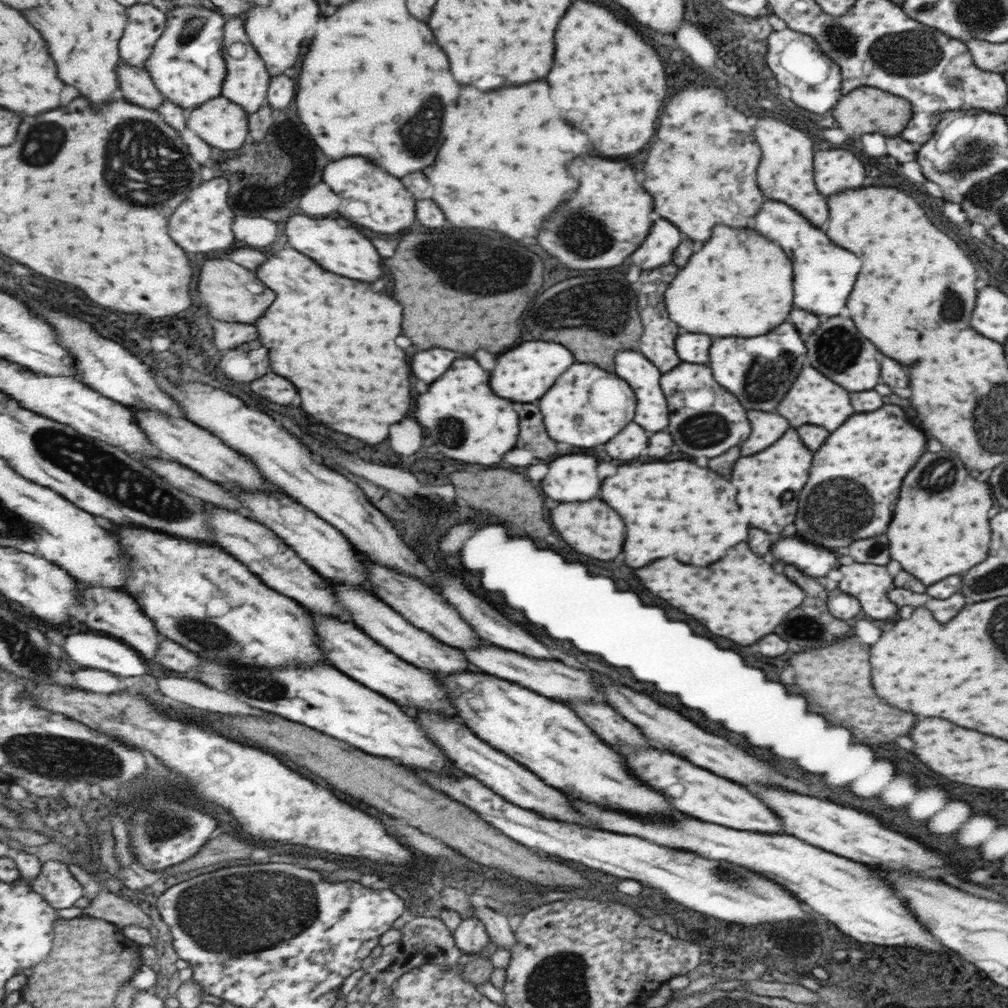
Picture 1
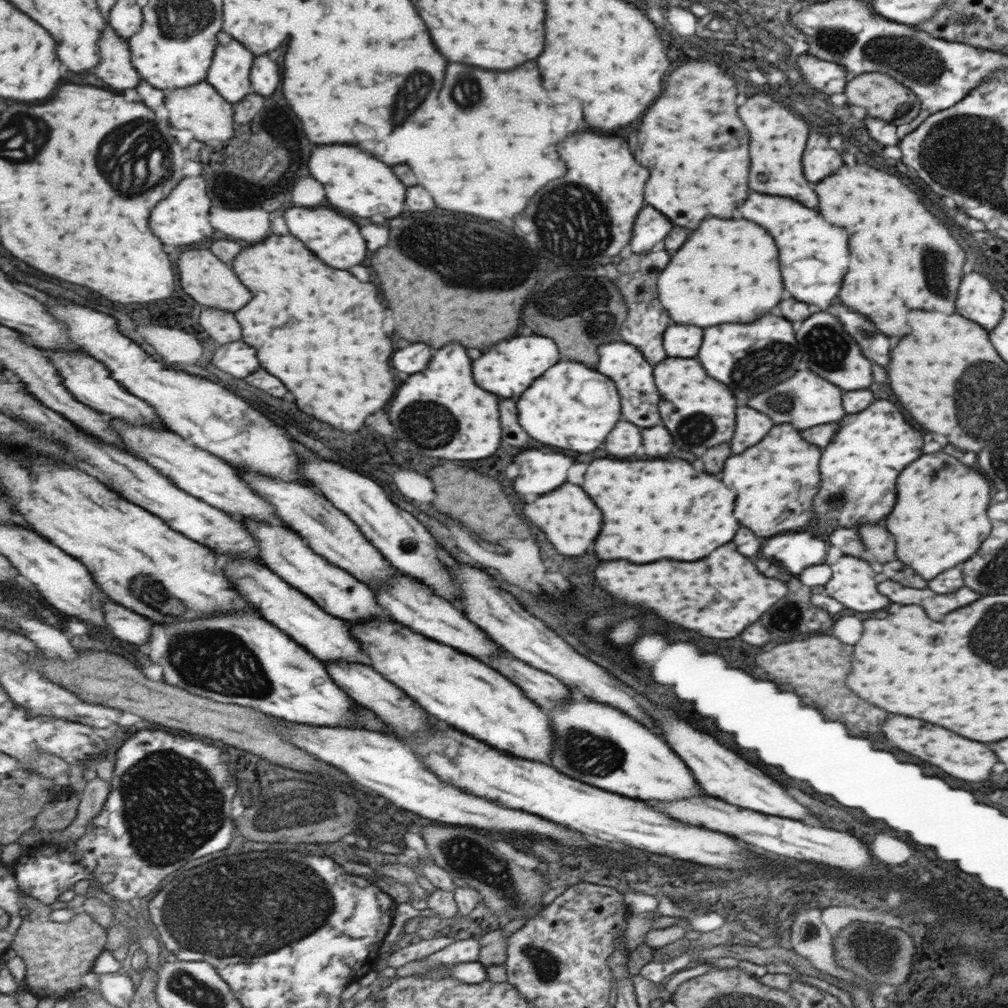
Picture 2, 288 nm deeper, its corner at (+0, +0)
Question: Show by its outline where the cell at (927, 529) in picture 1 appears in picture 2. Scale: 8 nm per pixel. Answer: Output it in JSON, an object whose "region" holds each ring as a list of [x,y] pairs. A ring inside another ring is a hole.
{"region":[[[943,452],[921,456],[917,464],[909,464],[901,472],[897,508],[885,520],[885,528],[893,532],[897,560],[909,564],[923,580],[931,580],[943,570],[965,562],[989,536],[991,524],[985,516],[989,504],[993,504],[993,486],[983,472]]]}

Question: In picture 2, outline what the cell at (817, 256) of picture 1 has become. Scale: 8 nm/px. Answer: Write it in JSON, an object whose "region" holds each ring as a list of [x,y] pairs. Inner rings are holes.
{"region":[[[751,192],[739,212],[745,220],[753,220],[755,224],[761,224],[761,228],[769,228],[769,234],[779,250],[779,270],[785,290],[799,302],[819,306],[821,310],[829,308],[849,266],[847,232],[827,224],[819,214],[815,216],[813,210],[797,204],[795,200],[781,196]]]}

